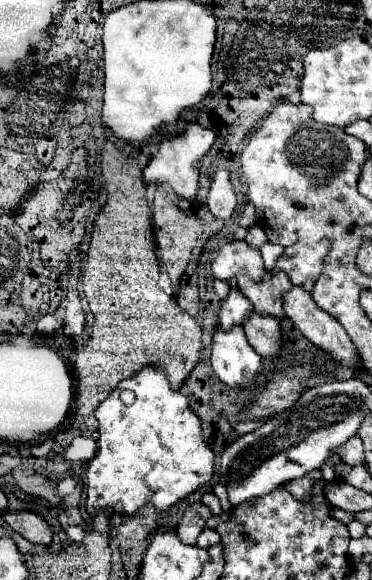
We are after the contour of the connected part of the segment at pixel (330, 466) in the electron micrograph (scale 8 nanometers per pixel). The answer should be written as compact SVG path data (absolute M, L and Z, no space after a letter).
M334 454L329 461L322 465L322 477L325 481L332 481L336 478L335 465L342 461L341 457Z

